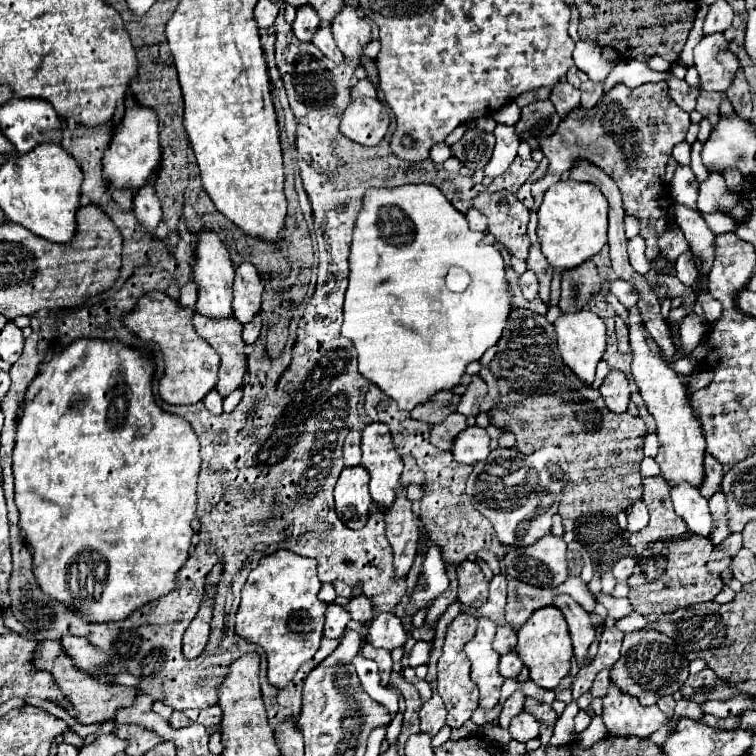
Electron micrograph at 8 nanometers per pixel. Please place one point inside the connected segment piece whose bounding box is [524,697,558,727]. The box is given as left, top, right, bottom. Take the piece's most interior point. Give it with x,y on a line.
544,713

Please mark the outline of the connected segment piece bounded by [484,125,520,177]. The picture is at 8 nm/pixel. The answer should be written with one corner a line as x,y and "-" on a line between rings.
498,125
494,129
496,135
496,147
494,147
494,155
490,159
490,163
486,165
486,175
488,177
498,177
502,175
514,161
518,145
520,145
520,137
516,135
514,127
508,125

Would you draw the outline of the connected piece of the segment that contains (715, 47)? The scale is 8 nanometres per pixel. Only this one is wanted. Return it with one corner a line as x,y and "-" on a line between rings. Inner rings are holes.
722,33
706,35
694,49
694,67
700,77
700,89
724,93
738,69
736,55
728,49

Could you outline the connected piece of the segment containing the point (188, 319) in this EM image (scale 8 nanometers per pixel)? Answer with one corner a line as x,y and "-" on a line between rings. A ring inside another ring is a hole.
166,293
144,295
138,307
124,315
124,325
144,341
156,341
164,353
166,373
160,379
160,397
170,405
192,405
206,397
216,387
220,355
196,333
192,325
194,309
182,307

